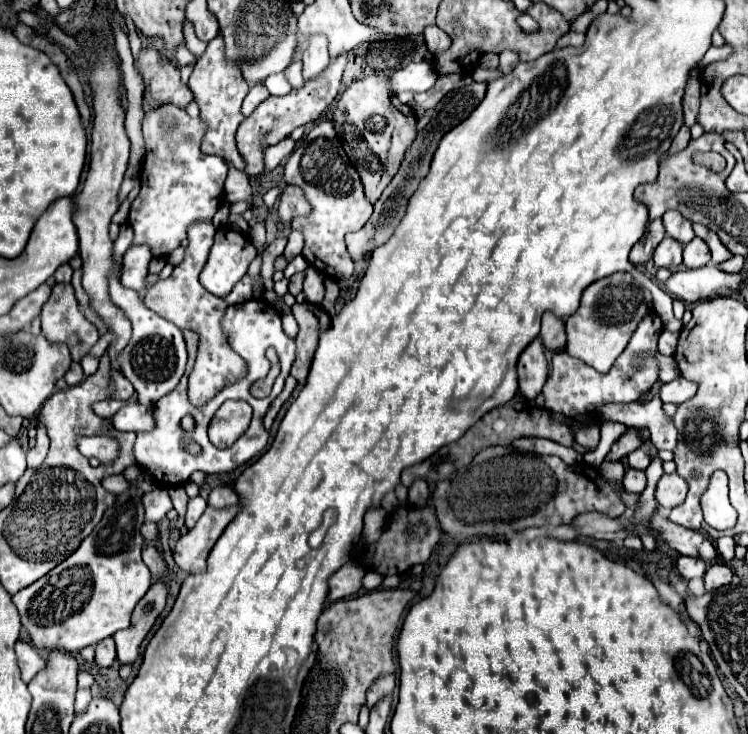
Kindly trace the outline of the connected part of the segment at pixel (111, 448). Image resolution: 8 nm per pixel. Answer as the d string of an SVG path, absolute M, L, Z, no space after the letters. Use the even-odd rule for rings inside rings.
M99 435L99 437L85 437L79 439L79 451L85 457L97 457L101 459L101 463L109 463L117 457L117 441L113 437L107 435Z

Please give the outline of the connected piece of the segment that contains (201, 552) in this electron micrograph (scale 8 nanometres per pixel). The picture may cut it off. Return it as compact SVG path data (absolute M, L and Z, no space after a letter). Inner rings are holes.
M239 505L227 507L227 509L207 507L199 523L179 537L173 551L175 563L189 574L206 571L209 551L213 549L215 541L221 537L225 527L233 521L237 511L239 511Z

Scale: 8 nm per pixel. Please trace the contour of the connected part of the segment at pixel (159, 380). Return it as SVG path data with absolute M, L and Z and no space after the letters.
M113 271L113 275L109 275L109 297L125 313L125 317L131 321L131 327L133 327L129 343L117 355L117 361L121 365L121 373L135 387L137 401L151 407L153 403L157 403L157 399L161 399L163 395L173 391L173 387L177 387L181 375L185 373L187 351L185 351L183 333L173 323L169 323L163 317L159 317L157 313L149 311L143 305L137 291L129 291L129 289L121 287L117 271Z

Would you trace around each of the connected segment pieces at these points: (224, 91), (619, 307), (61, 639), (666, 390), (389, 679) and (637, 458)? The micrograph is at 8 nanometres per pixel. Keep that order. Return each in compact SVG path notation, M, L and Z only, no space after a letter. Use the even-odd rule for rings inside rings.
M221 33L207 45L205 53L197 59L195 69L189 77L189 87L195 95L195 101L197 101L199 109L201 109L199 117L201 117L201 121L207 123L207 133L201 141L201 151L209 153L209 155L219 155L219 157L223 157L225 161L233 163L237 169L243 171L245 161L241 159L241 155L235 147L235 131L237 131L239 123L243 121L241 103L243 103L243 99L249 91L249 85L243 79L241 69L237 69L237 65L227 59L225 43L223 43Z
M615 273L605 279L603 289L585 289L581 297L579 309L567 317L567 347L565 351L591 365L601 373L607 373L615 359L627 347L631 335L645 315L653 311L653 297L647 289L639 289L633 285L631 273Z
M135 491L121 493L115 507L107 509L101 523L69 559L49 571L45 579L39 579L25 587L25 591L13 595L21 625L27 627L35 647L43 651L65 649L77 653L83 647L97 645L115 631L129 627L137 601L151 585L151 573L141 559L145 541L139 527L143 525L143 515L141 497L135 495Z
M683 377L665 383L663 385L663 403L683 403L687 399L691 399L697 391L697 385L693 381L687 381Z
M381 675L367 691L367 707L371 709L381 697L391 695L395 689L395 675Z
M637 449L637 451L629 453L629 467L631 467L631 469L645 471L645 469L649 467L649 463L651 463L651 459L649 459L649 455L647 455L643 449Z

